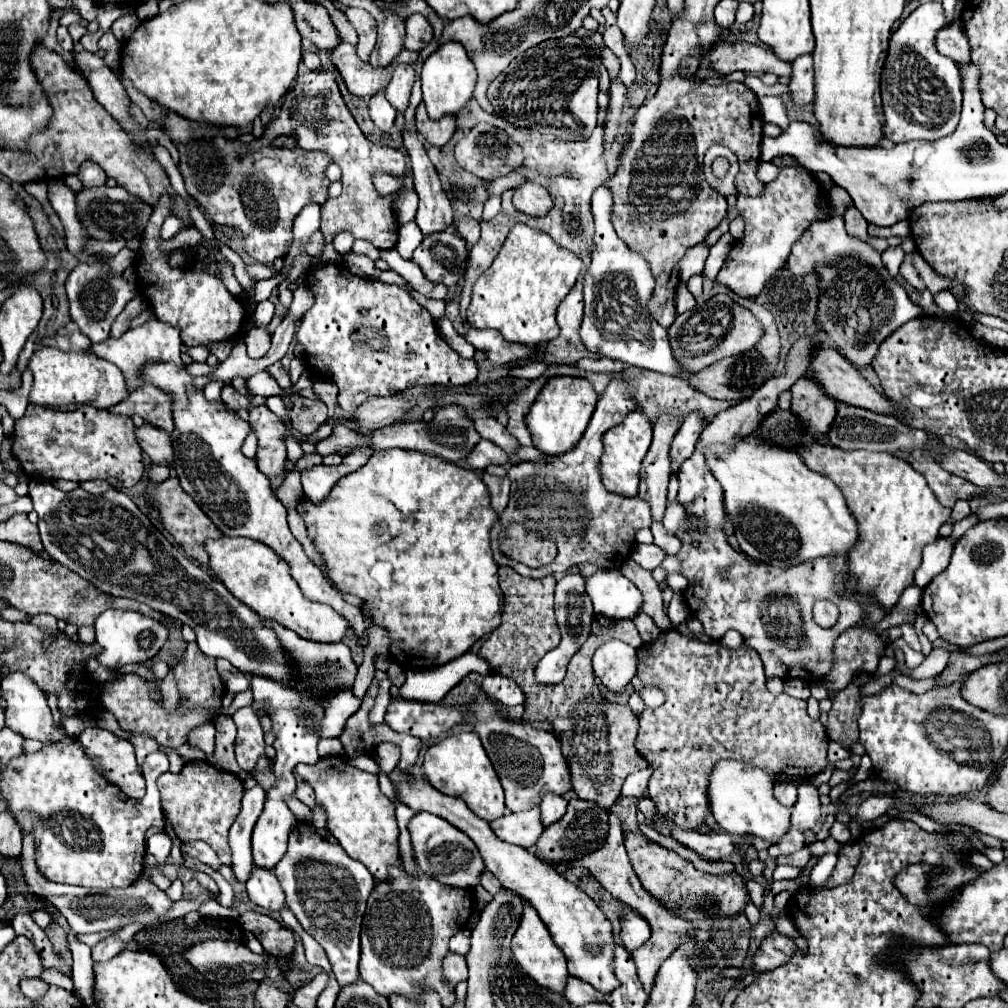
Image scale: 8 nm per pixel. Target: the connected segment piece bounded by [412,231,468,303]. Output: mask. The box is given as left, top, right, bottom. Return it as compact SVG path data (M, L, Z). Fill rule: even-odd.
M442 231L426 237L414 251L412 261L420 265L428 281L444 283L448 287L448 303L456 293L458 281L464 277L464 269L468 265L468 247L462 237Z

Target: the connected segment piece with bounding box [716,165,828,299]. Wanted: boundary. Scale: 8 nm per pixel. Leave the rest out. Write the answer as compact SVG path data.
M780 167L780 173L774 181L764 187L762 195L744 197L738 195L738 211L746 219L744 237L734 241L728 259L724 261L716 281L730 287L738 297L756 297L764 283L786 263L792 243L808 229L816 219L828 217L826 211L818 205L818 195L810 193L810 173L804 167Z

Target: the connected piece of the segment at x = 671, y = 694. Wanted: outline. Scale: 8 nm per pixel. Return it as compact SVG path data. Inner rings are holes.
M668 629L668 631L662 631L660 637L652 643L646 643L642 645L638 651L638 677L646 683L646 685L656 685L660 687L664 693L666 693L666 703L660 707L660 709L646 709L638 719L640 719L640 729L638 729L638 737L636 737L636 749L638 753L654 767L654 773L650 777L650 783L648 783L648 791L650 791L650 799L656 803L658 807L658 813L670 817L672 821L676 821L678 825L686 827L686 829L698 829L706 817L706 813L710 811L708 807L708 799L706 799L706 785L708 785L708 775L712 771L712 767L716 765L716 761L720 759L736 759L736 761L746 761L746 763L752 763L752 765L758 765L762 767L766 773L770 775L786 775L786 777L814 777L818 773L822 773L826 767L828 767L828 759L826 759L826 749L828 749L828 735L822 727L820 721L812 721L806 713L806 701L802 699L794 699L786 693L782 695L772 695L768 689L766 689L766 681L764 681L764 667L762 667L762 661L760 661L760 655L748 647L748 645L740 645L738 649L730 649L730 647L724 647L716 641L712 643L700 643L700 641L690 641L686 639L682 633L678 633L676 629Z

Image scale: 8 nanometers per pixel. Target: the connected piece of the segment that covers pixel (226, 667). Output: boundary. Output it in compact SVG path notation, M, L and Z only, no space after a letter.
M216 659L216 665L218 665L218 675L228 691L240 693L248 689L248 679L234 665L230 665L226 659Z

